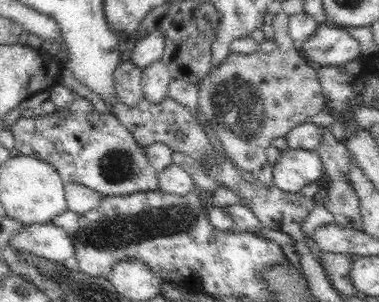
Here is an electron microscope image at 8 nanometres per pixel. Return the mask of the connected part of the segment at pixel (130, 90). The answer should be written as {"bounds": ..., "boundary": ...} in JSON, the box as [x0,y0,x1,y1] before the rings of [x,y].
{"bounds":[113,60,143,107],"boundary":[[[131,60],[120,61],[113,74],[113,86],[117,98],[132,107],[143,99],[141,86],[142,70]]]}

